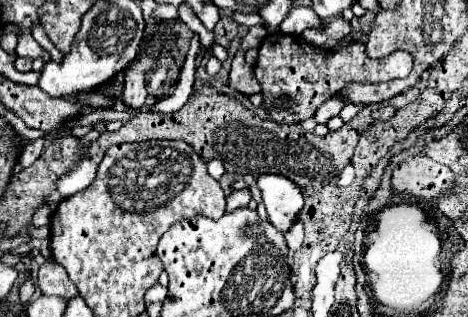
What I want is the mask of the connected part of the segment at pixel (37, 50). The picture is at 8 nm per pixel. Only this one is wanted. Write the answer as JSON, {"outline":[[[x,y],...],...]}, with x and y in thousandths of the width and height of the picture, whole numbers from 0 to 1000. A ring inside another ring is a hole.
{"outline":[[[66,101],[38,114],[34,167],[38,180],[62,180],[71,189],[90,183],[96,202],[109,189],[105,167],[79,136]]]}

